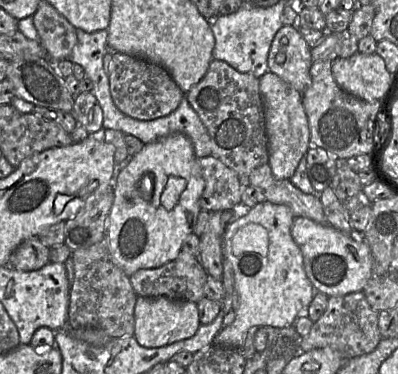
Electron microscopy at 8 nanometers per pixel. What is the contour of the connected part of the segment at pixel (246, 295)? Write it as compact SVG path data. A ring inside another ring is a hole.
M265 200L250 208L244 215L236 216L228 224L224 233L224 257L231 263L234 274L236 318L232 324L223 327L217 333L213 345L241 348L251 328L285 328L294 325L299 316L306 315L306 309L316 290L305 273L301 251L291 234L294 218L288 206Z

